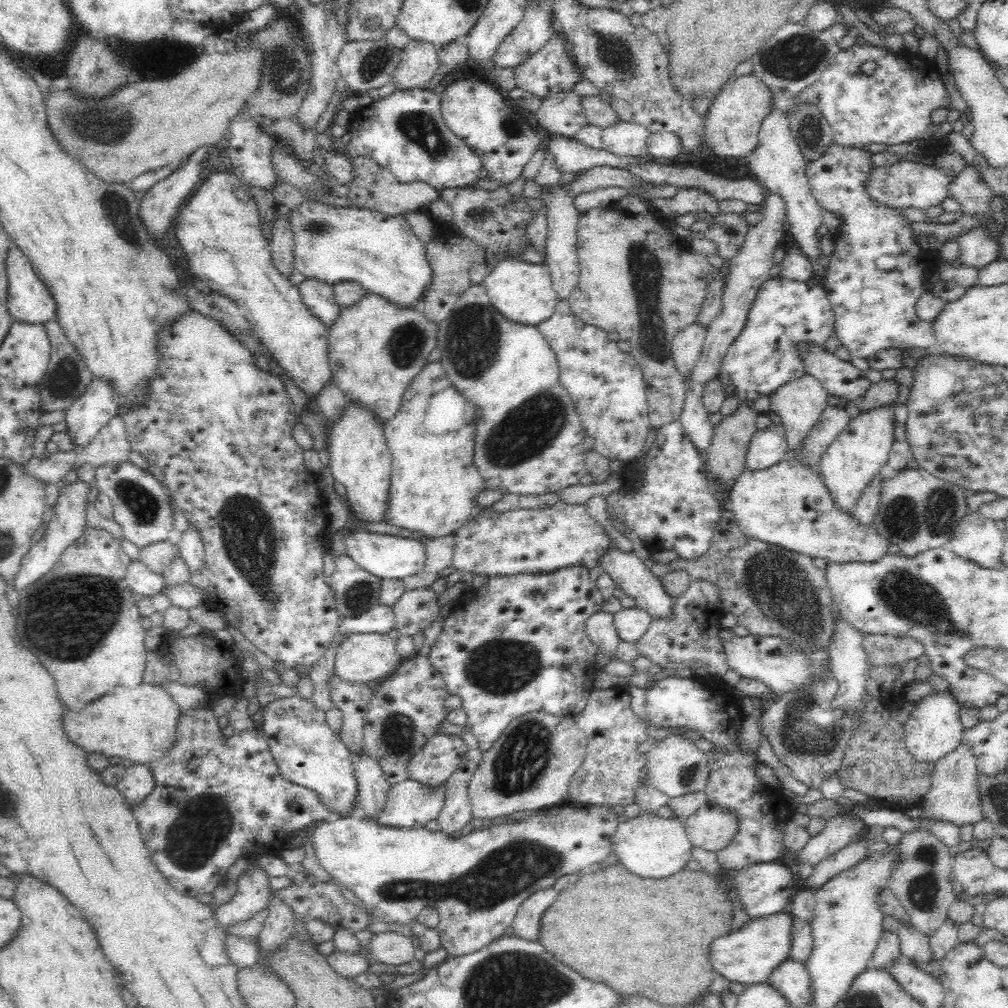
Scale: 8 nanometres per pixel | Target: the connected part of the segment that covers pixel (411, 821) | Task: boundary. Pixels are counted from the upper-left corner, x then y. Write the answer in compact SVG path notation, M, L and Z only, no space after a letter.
M409 778L393 784L378 822L396 828L424 828L443 809L446 783L430 786Z

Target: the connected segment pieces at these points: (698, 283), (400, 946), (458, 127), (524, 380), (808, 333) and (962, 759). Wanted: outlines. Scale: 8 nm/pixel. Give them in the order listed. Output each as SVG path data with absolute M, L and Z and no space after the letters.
M646 182L636 188L632 186L632 195L622 196L605 208L593 207L580 214L576 222L580 274L576 288L567 298L572 312L582 322L605 331L616 332L620 339L626 340L631 346L632 356L638 361L643 372L650 426L654 429L681 417L687 390L683 384L683 376L675 367L670 354L671 344L677 332L686 328L688 324L697 322L697 316L708 292L708 283L718 274L718 268L700 253L692 250L682 254L677 249L682 238L664 225L665 218L653 205L656 198L646 199L641 195L660 186L664 184Z
M396 932L374 934L368 948L373 961L388 965L407 964L414 959L416 952L412 938Z
M466 79L451 83L441 94L441 114L448 129L473 148L491 180L510 184L547 140L546 134L533 128L504 101L495 85Z
M482 283L470 285L452 312L437 325L442 366L456 390L476 408L474 464L486 481L486 489L540 496L581 483L584 475L589 474L582 447L587 434L571 396L560 384L557 356L537 327L508 320L491 303Z
M782 274L770 276L760 286L751 304L746 326L730 344L722 359L717 378L727 395L736 396L741 402L751 402L760 396L769 395L807 373L801 357L801 346L812 343L826 347L834 328L833 308L826 291L816 283L814 277L792 280Z
M961 743L944 758L937 760L931 776L930 790L920 800L923 803L921 818L944 820L962 826L985 818L978 786L977 758L971 747Z

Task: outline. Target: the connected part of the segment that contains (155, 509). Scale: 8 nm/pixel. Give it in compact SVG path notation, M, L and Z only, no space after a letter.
M131 462L104 464L96 470L95 485L100 493L106 494L113 504L114 521L123 531L123 537L134 542L139 548L166 541L173 530L170 495L156 472L149 473L136 468Z

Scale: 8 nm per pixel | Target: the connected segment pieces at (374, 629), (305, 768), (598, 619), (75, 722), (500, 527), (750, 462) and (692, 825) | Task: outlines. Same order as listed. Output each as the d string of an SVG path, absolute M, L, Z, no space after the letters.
M376 605L358 614L358 616L342 617L338 625L343 635L350 633L392 633L394 627L394 611L392 606Z
M299 694L282 697L261 709L262 731L284 778L318 793L318 798L336 816L350 816L358 808L353 754L326 722L326 713Z
M606 611L593 614L587 620L586 630L597 651L607 656L608 660L616 660L613 654L623 640L617 633L614 615Z
M144 682L138 684L137 687L114 687L112 692L106 693L100 700L96 700L94 704L90 704L90 708L84 708L82 712L70 712L66 710L66 716L63 716L63 726L66 732L66 737L71 740L78 747L82 747L87 753L96 752L105 754L107 757L112 758L118 756L120 759L131 760L136 764L150 764L154 759L159 759L166 756L166 753L173 747L174 741L178 737L178 721L181 719L182 709L180 705L172 698L172 695L158 685L146 684Z
M561 499L548 508L508 512L484 510L453 536L455 545L451 569L488 577L520 572L554 572L566 566L594 568L606 548L610 548L608 536L587 513L585 504L567 504Z
M781 422L772 423L764 429L757 429L752 435L746 467L749 470L765 470L789 457L785 428Z
M709 802L683 820L683 823L693 846L710 852L727 847L739 829L735 812Z

